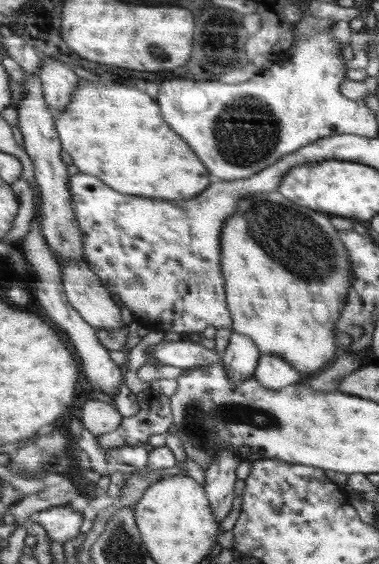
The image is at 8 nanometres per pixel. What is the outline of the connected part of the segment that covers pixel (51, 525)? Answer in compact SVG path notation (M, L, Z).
M68 505L46 509L36 518L50 537L63 544L78 537L84 525L84 513Z

